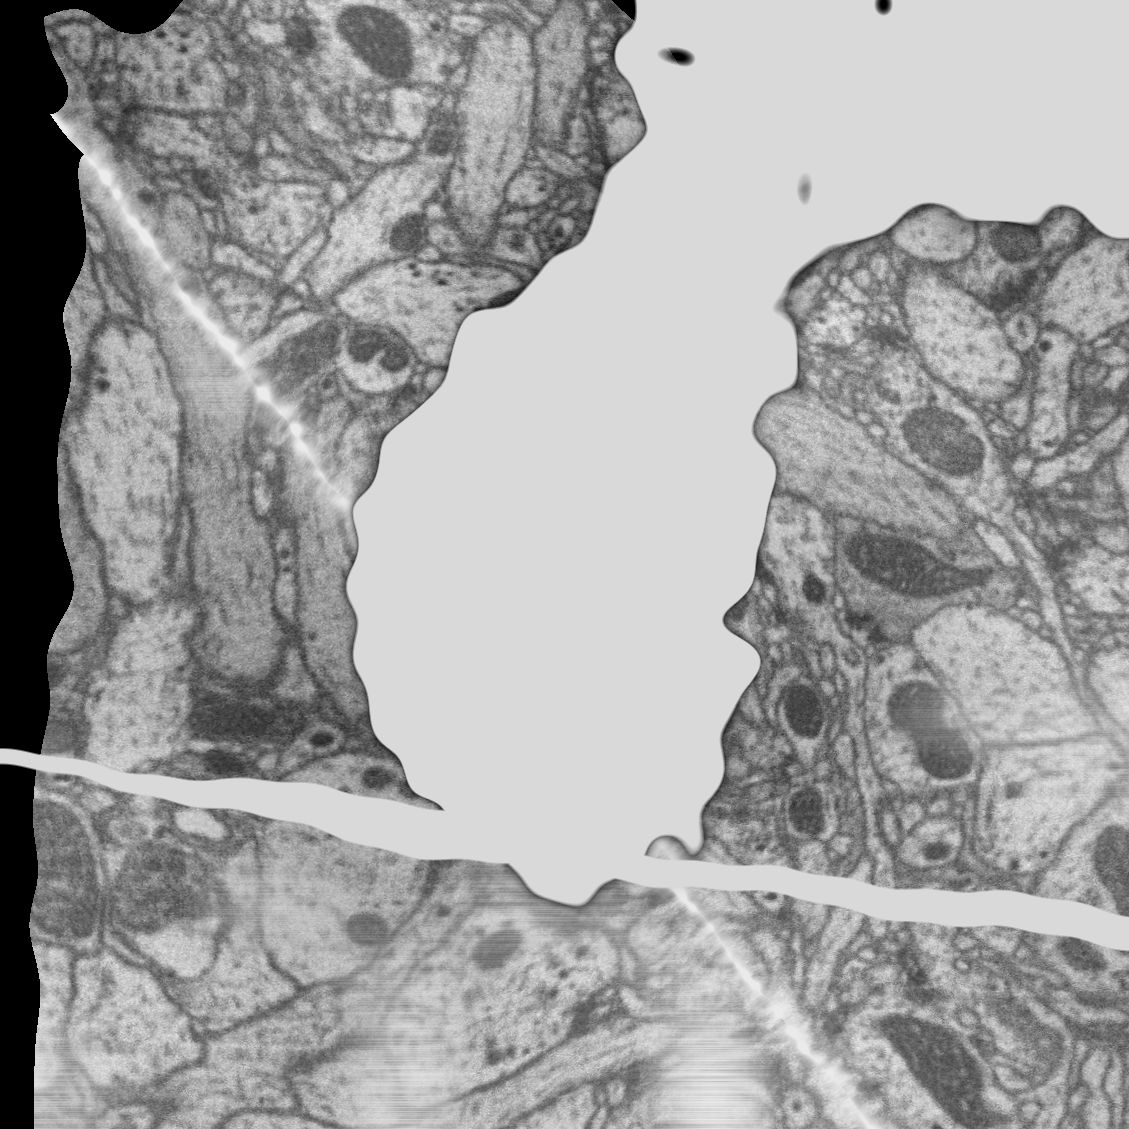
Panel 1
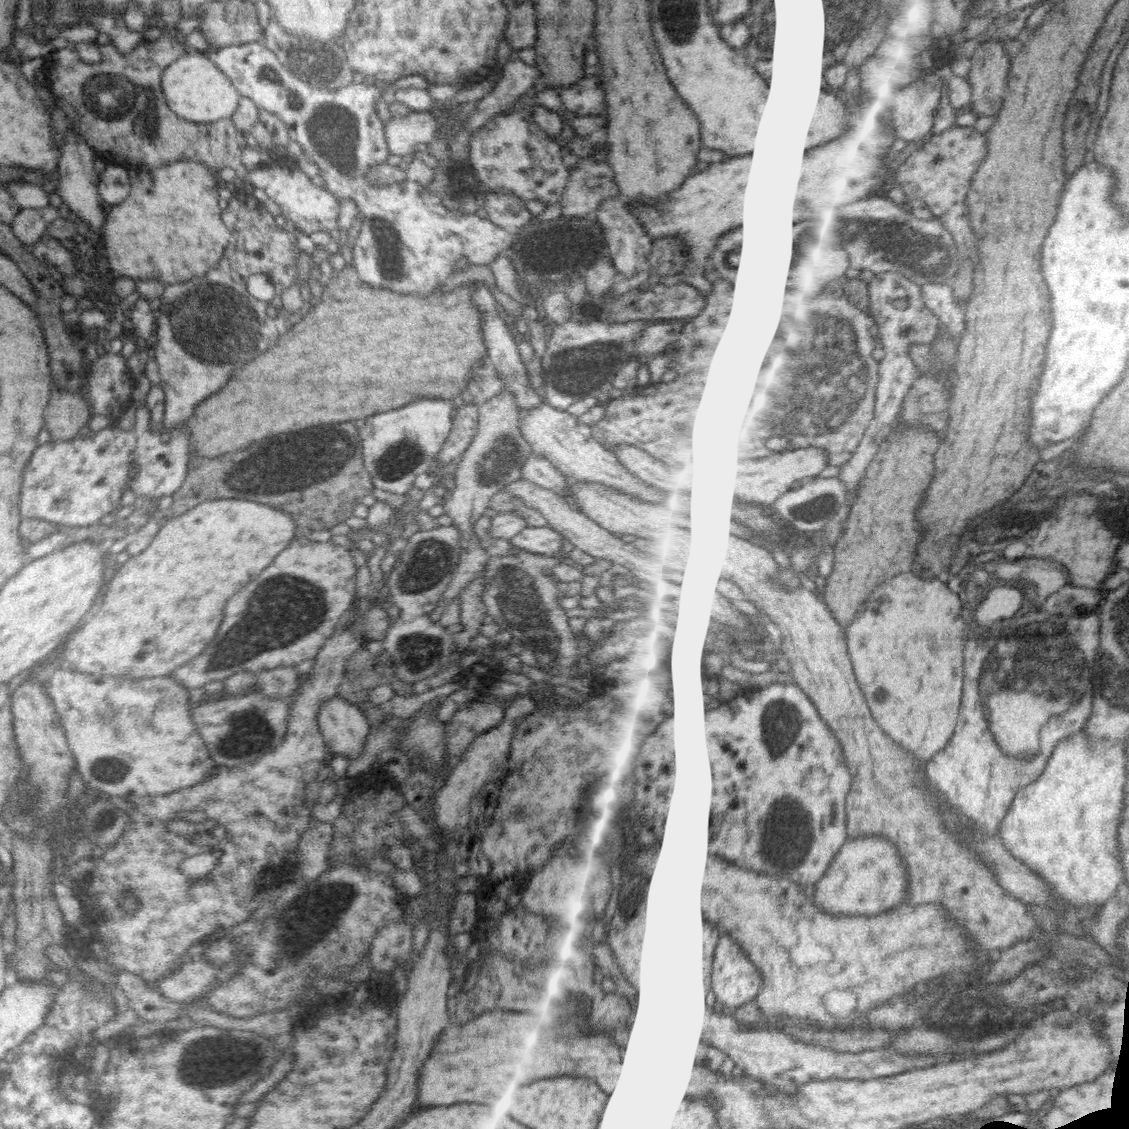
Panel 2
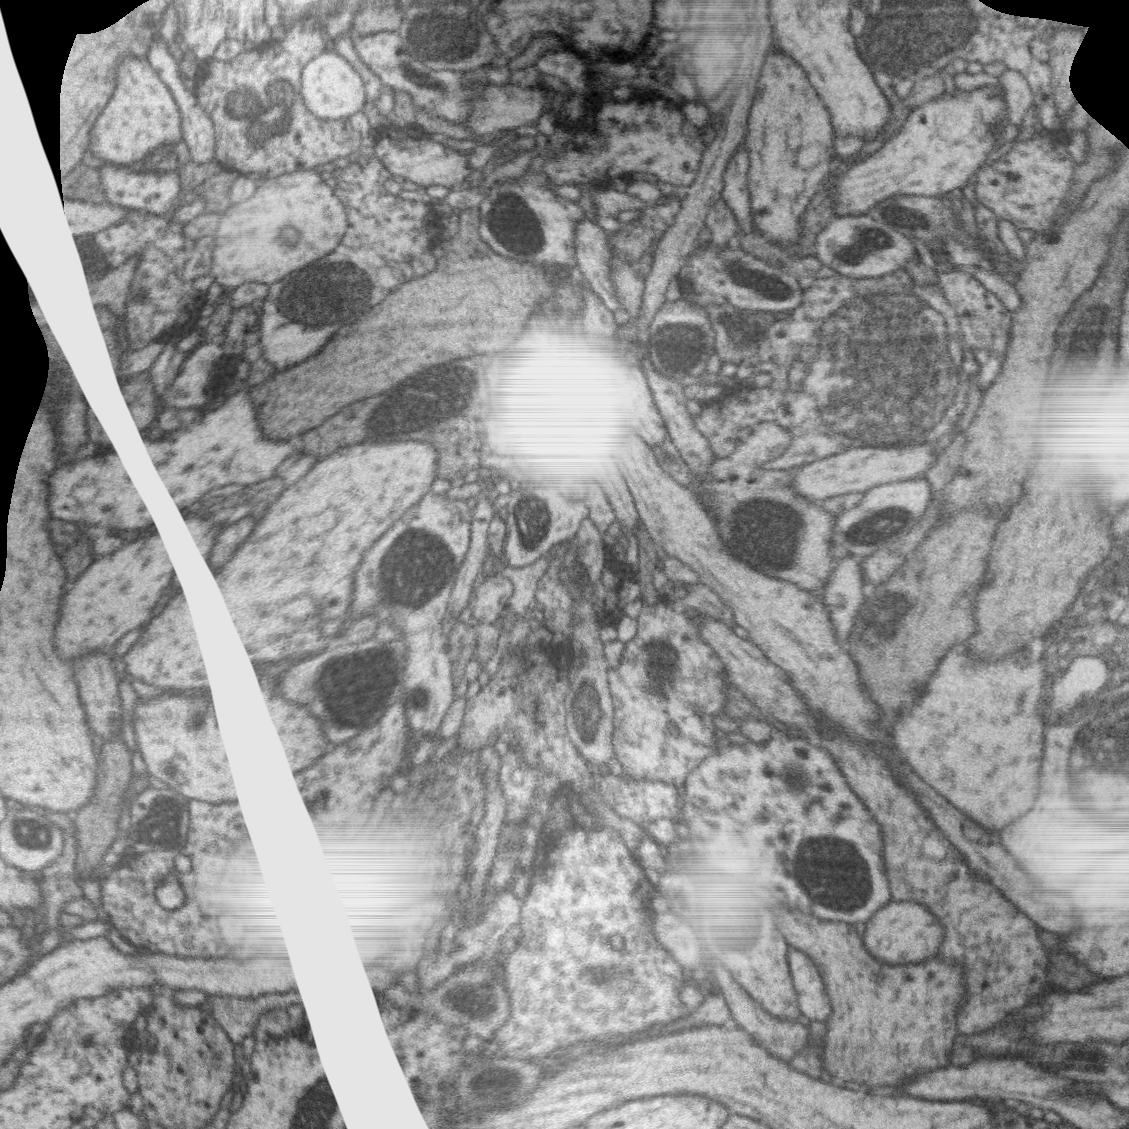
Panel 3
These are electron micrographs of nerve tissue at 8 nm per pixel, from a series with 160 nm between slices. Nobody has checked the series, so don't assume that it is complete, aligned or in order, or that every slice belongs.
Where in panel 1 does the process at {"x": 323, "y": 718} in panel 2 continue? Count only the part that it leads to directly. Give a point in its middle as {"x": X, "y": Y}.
{"x": 849, "y": 916}

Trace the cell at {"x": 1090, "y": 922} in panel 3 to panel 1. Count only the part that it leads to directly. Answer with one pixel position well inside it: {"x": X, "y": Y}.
{"x": 111, "y": 996}

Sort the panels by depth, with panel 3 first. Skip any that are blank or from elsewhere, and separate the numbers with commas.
3, 2, 1

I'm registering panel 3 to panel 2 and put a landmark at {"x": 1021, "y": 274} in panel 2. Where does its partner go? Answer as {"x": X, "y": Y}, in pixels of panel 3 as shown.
{"x": 1104, "y": 298}

